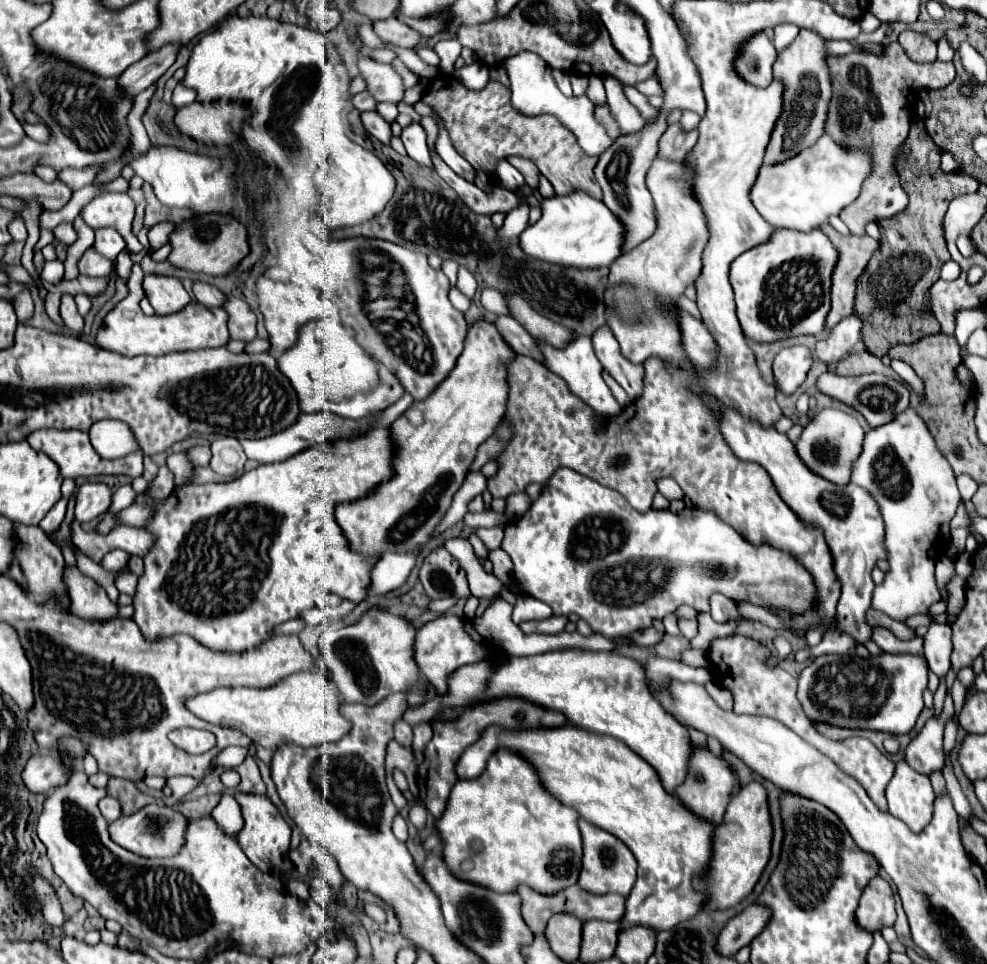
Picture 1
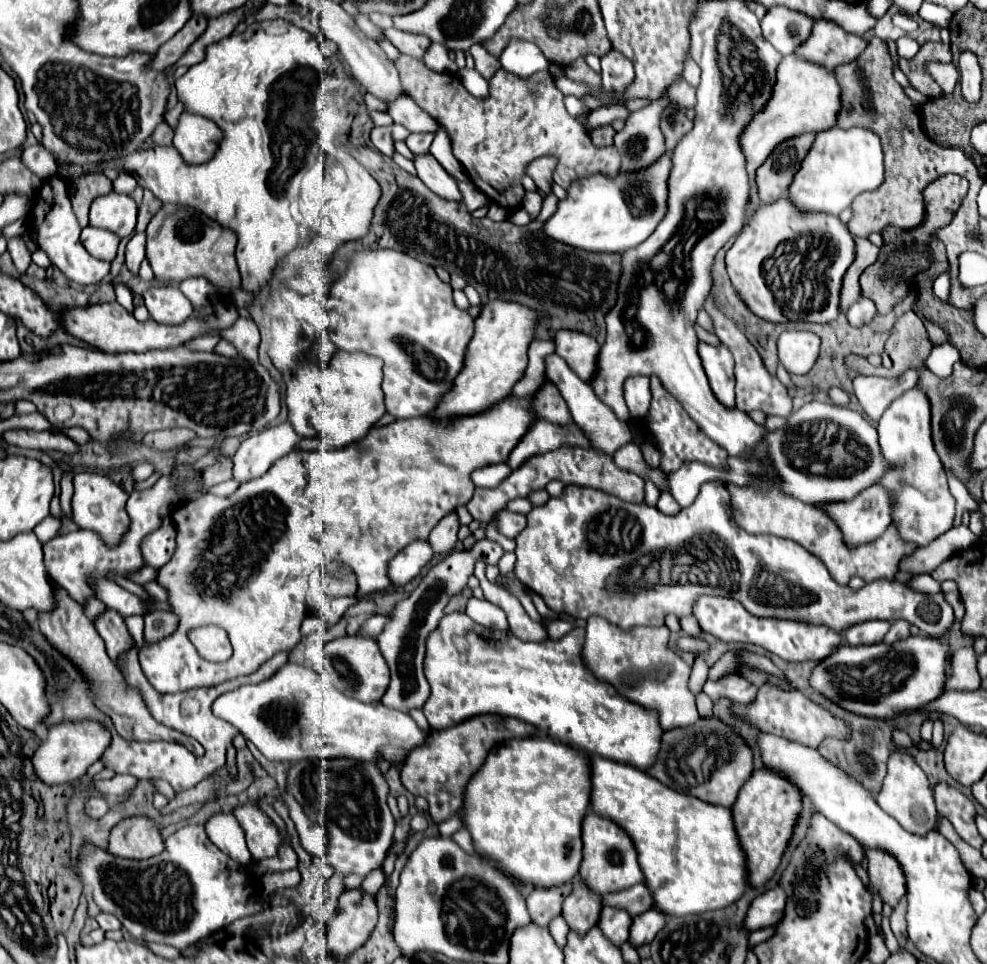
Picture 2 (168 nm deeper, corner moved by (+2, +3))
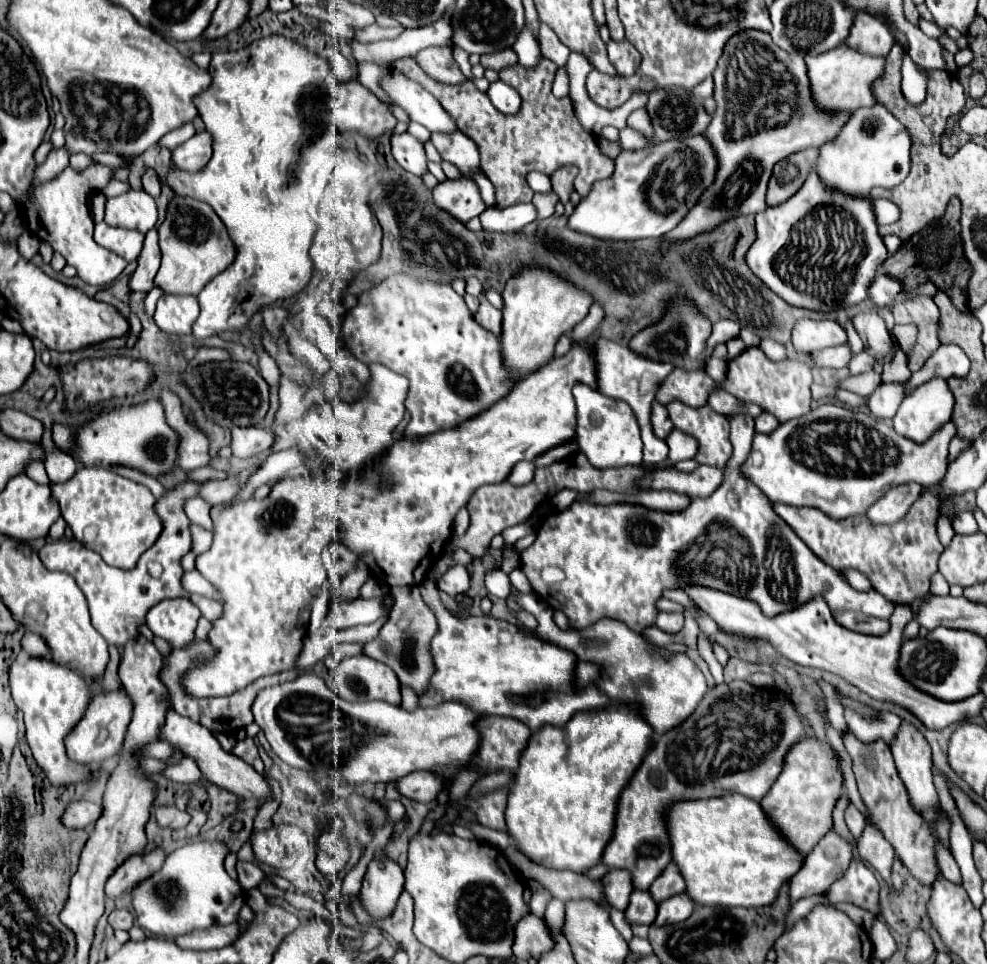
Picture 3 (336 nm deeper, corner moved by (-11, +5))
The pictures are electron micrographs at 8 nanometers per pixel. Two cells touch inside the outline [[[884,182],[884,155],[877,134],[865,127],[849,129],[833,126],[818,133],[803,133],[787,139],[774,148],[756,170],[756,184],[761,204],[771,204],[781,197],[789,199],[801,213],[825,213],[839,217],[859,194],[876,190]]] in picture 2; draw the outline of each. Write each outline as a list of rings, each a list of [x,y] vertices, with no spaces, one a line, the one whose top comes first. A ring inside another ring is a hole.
[[[833,126],[833,128],[816,133],[811,149],[801,161],[799,170],[794,174],[791,185],[788,186],[786,198],[801,213],[825,213],[839,217],[845,209],[850,208],[851,203],[859,197],[859,194],[876,190],[883,182],[884,155],[877,134],[865,127],[842,129]]]
[[[803,133],[787,139],[779,143],[759,166],[756,170],[756,184],[761,204],[771,204],[786,197],[788,186],[815,138],[816,133]]]

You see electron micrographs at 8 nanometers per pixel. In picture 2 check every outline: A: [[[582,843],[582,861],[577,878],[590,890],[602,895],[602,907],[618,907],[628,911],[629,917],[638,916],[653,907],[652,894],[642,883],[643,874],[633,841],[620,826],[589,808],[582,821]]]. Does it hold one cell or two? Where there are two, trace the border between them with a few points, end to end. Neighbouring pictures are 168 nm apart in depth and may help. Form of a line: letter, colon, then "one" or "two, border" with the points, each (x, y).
A: two, border (641, 883), (635, 883), (616, 892), (602, 895)

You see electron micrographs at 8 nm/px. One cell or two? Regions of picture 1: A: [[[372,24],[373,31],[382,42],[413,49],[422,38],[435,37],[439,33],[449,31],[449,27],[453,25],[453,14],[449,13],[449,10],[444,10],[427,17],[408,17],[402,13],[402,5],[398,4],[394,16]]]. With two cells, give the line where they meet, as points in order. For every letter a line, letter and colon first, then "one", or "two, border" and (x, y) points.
A: two, border (394, 16), (410, 28), (416, 30), (422, 37)

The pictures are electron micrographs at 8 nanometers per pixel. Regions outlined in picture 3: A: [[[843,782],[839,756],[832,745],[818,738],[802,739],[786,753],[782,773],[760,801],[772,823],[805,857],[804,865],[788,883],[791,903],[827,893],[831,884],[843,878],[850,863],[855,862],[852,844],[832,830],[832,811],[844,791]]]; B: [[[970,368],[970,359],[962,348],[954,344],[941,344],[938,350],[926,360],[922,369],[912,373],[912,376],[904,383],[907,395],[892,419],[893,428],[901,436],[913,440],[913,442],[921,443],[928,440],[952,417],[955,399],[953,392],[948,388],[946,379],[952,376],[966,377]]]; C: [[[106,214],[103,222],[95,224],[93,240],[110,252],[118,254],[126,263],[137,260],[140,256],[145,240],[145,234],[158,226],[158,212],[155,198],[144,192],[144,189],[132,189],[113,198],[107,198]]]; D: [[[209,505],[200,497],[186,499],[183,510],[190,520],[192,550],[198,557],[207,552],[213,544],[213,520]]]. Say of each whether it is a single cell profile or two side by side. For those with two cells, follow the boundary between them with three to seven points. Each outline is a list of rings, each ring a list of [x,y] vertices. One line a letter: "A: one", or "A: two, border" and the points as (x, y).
A: two, border (831, 831), (817, 843), (804, 856)
B: two, border (945, 379), (937, 376), (927, 379), (907, 393)
C: two, border (103, 222), (105, 221), (117, 227), (141, 231), (144, 234)
D: two, border (190, 522), (197, 523), (212, 532)

